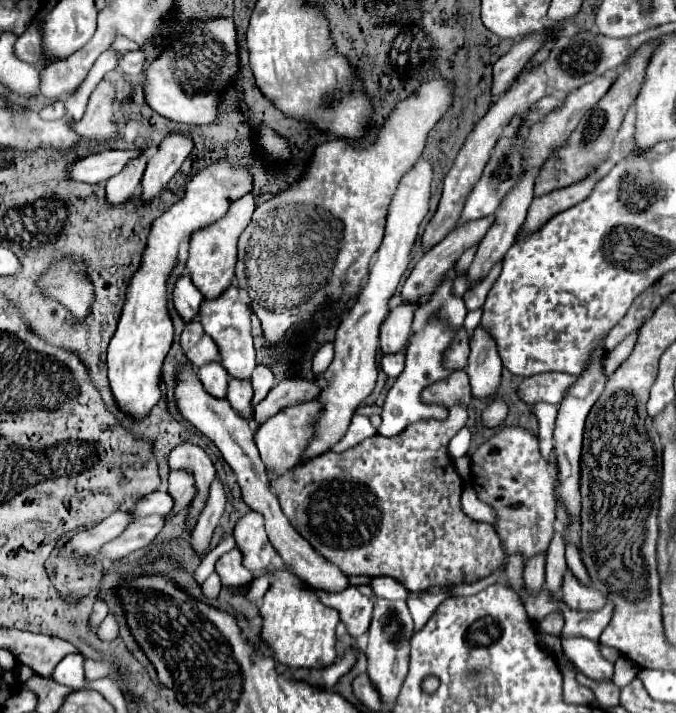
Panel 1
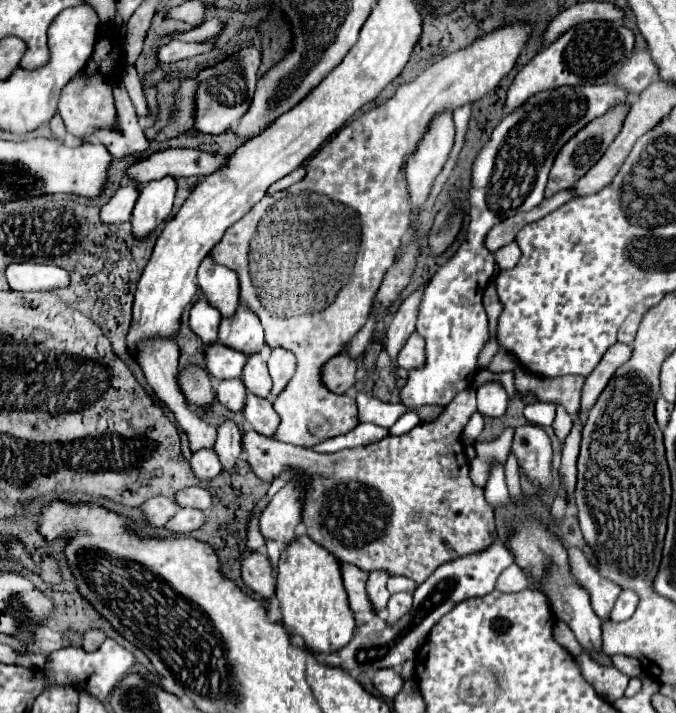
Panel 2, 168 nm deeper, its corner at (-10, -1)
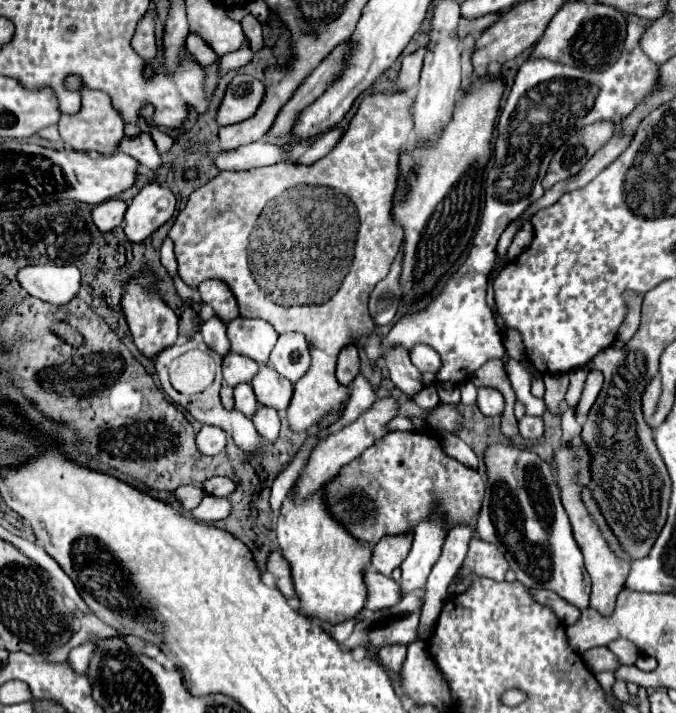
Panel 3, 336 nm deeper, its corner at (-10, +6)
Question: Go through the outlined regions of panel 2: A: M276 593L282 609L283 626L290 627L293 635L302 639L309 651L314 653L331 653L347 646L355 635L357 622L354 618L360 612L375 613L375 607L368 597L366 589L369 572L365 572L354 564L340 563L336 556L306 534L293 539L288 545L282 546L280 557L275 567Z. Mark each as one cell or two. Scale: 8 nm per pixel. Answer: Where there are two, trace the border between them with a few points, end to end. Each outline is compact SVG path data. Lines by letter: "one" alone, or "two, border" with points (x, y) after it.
A: two, border (341, 563), (341, 578), (349, 607), (356, 615)

